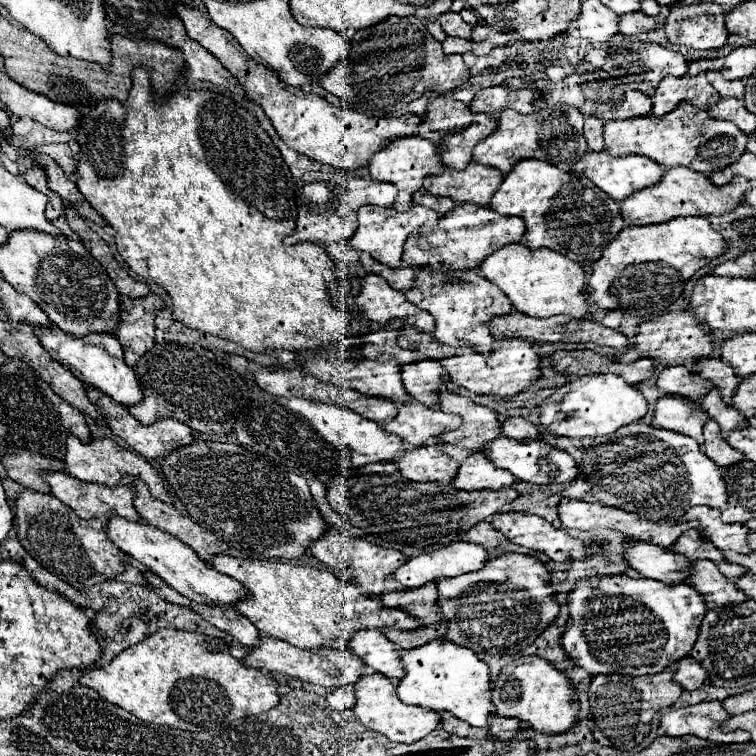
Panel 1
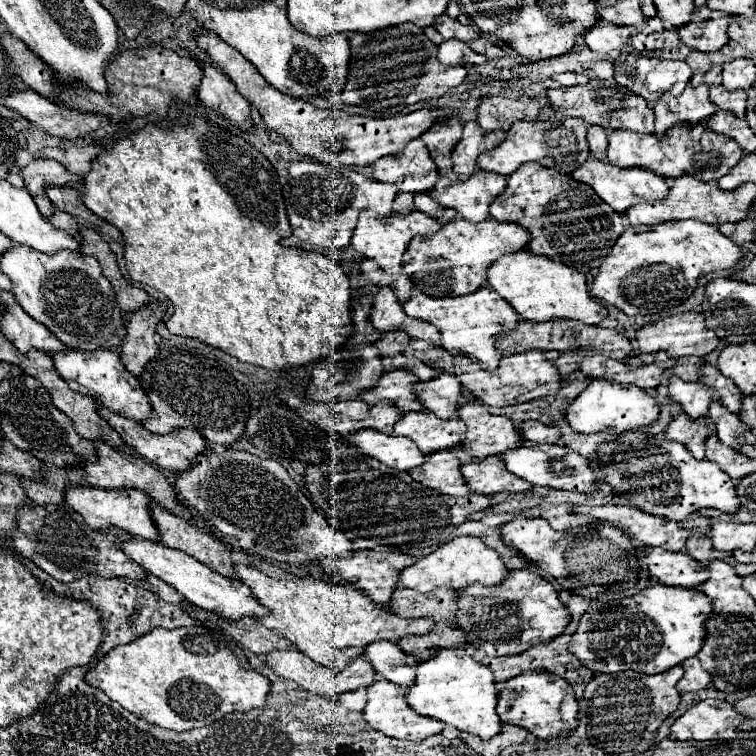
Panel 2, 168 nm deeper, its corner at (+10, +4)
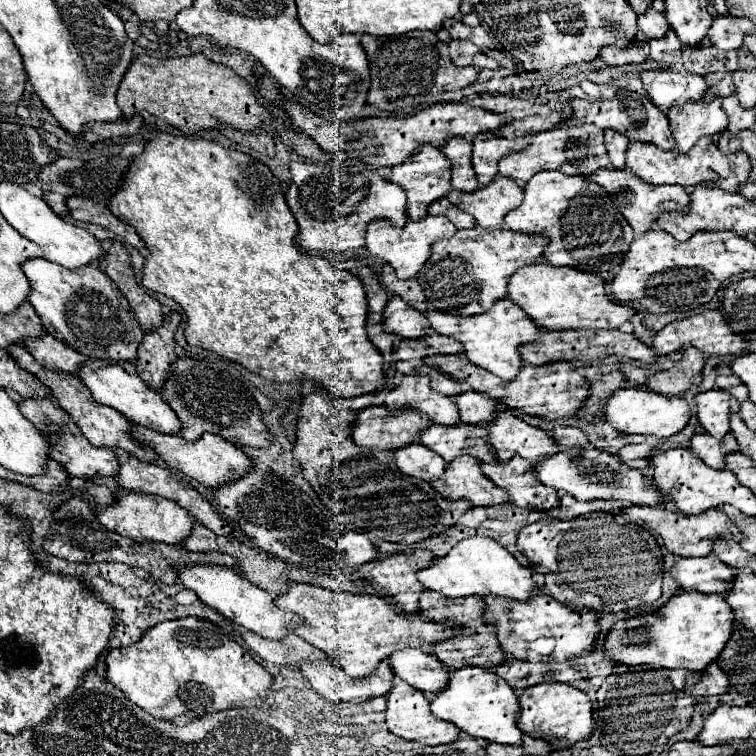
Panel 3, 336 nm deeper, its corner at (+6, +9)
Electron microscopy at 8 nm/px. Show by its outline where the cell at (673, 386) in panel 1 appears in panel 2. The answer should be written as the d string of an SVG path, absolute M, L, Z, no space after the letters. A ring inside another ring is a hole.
M671 376L669 396L681 404L689 418L705 418L709 404L721 398L717 396L715 388L709 388L701 382L683 382L677 376Z

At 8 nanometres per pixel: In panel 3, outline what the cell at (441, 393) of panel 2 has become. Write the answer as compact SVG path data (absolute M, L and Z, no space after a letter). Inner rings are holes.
M465 391L465 393L457 393L451 397L453 403L459 409L459 417L463 423L487 423L489 419L493 419L493 411L497 411L495 407L495 399L487 397L485 393L477 393L477 391Z

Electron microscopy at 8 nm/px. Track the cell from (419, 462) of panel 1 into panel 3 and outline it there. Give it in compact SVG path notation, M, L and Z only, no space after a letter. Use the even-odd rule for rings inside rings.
M461 455L447 463L439 477L439 493L447 499L469 499L475 507L507 501L505 491L481 473L479 459L473 459L471 455Z

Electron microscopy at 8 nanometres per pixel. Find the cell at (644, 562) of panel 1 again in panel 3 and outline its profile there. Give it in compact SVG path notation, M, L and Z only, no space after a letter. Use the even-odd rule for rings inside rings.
M675 557L671 577L685 591L699 593L725 593L733 579L733 569L725 563L717 563L711 557Z

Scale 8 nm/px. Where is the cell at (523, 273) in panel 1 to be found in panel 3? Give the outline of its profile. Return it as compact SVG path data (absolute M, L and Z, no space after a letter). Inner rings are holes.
M531 263L519 267L507 283L507 295L545 329L617 329L635 315L635 309L607 297L603 279L573 267L553 267L549 263Z

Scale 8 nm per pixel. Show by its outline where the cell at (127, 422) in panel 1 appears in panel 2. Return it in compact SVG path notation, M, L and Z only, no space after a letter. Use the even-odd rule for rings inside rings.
M99 408L99 414L109 422L109 426L123 436L125 444L133 446L145 460L149 460L151 464L163 468L163 470L175 470L175 472L183 472L183 470L189 470L191 464L195 462L195 458L199 454L203 454L207 450L207 442L205 438L199 434L199 432L191 432L191 430L175 430L171 434L165 434L165 436L159 436L159 434L151 434L149 430L145 430L141 424L129 420L129 418L123 418L119 414L113 414L109 412L107 408Z

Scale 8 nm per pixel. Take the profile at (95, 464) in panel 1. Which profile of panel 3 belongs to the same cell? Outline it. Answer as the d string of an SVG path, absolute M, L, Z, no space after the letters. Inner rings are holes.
M117 449L115 455L117 455L119 467L121 467L119 473L115 475L115 479L117 479L117 483L119 483L123 489L127 489L127 491L137 491L137 493L151 493L151 495L155 493L155 495L161 495L161 497L165 497L165 499L169 499L169 501L175 501L175 503L181 505L183 509L187 509L189 515L195 517L195 521L203 523L203 525L209 527L213 533L217 533L217 535L227 535L227 533L231 533L231 527L217 515L217 511L211 507L211 503L209 503L197 489L193 489L191 485L183 483L171 469L159 467L159 465L153 465L153 463L139 461L137 457L129 455L129 453L123 451L123 449Z

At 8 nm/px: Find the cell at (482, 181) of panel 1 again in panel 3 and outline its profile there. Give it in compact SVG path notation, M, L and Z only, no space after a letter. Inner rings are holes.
M497 175L487 187L465 193L461 191L457 207L465 213L471 213L483 229L501 229L501 219L513 209L519 207L523 199L523 189L509 177Z

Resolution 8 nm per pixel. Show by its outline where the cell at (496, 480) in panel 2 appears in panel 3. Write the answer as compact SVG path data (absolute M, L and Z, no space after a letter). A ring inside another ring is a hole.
M513 457L505 463L489 465L485 475L509 493L509 501L529 509L551 509L559 505L557 491L533 479L533 469L527 459Z

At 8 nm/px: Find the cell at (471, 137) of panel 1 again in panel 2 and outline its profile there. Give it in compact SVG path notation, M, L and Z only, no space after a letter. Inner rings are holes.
M467 122L463 128L463 138L453 150L453 172L469 178L473 170L477 170L477 156L495 148L501 140L505 140L505 132L483 132L477 122Z

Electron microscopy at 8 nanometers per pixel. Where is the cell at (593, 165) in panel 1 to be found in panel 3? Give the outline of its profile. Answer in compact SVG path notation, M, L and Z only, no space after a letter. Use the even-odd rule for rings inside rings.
M599 169L595 173L591 173L587 177L589 181L601 185L609 197L613 199L613 203L619 207L619 211L623 213L623 217L627 219L627 223L633 227L635 233L645 233L653 227L655 217L663 211L679 211L685 207L685 203L689 203L689 193L685 191L685 187L677 187L677 185L651 185L645 183L641 177L637 177L635 173L627 171L627 169Z

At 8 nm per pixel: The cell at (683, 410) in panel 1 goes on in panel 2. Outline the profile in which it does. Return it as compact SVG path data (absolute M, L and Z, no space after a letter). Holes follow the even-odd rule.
M687 414L675 416L675 420L669 424L665 438L677 440L693 454L693 458L703 460L705 458L705 440L709 434L715 434L715 424L709 418L691 420Z

